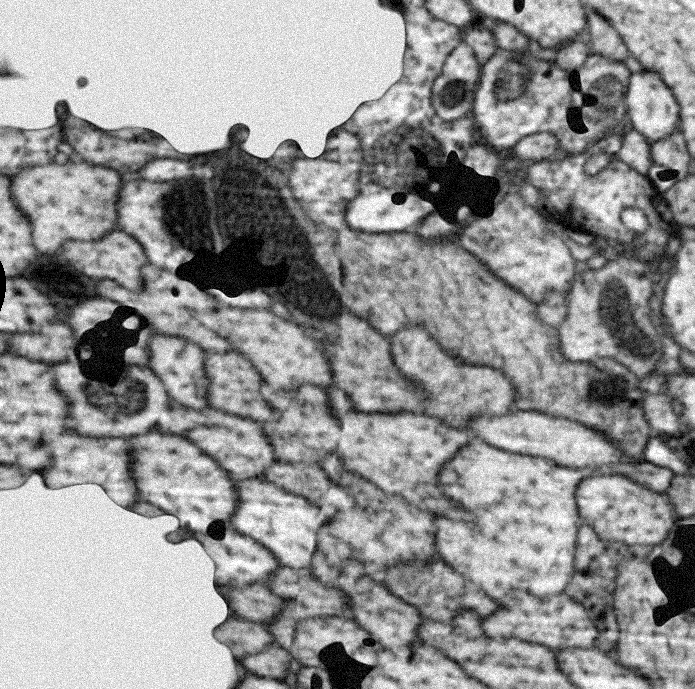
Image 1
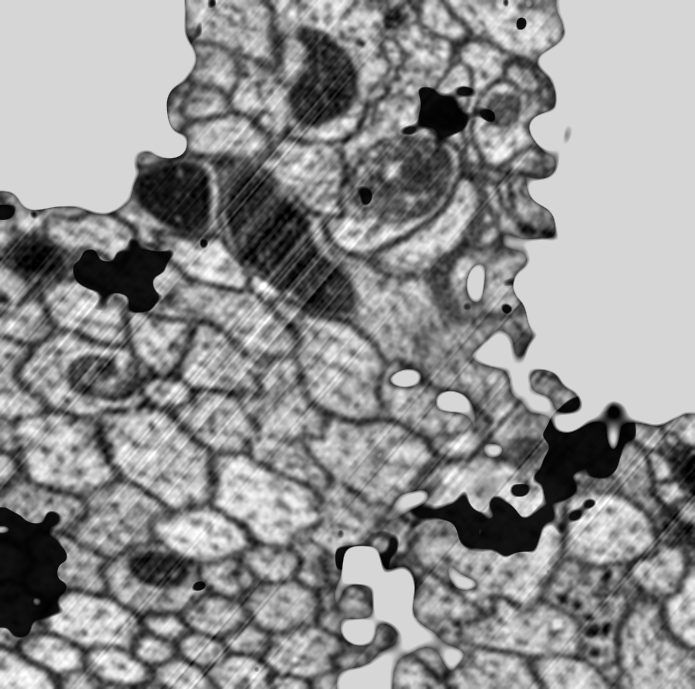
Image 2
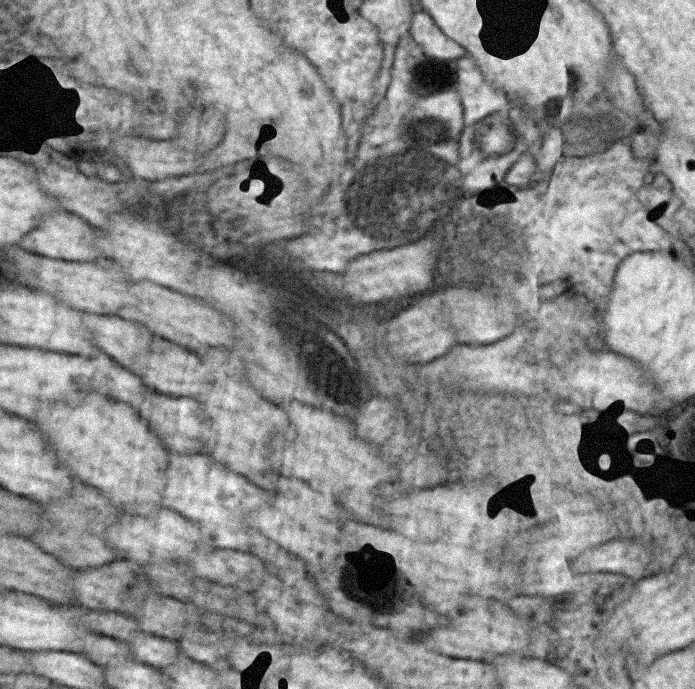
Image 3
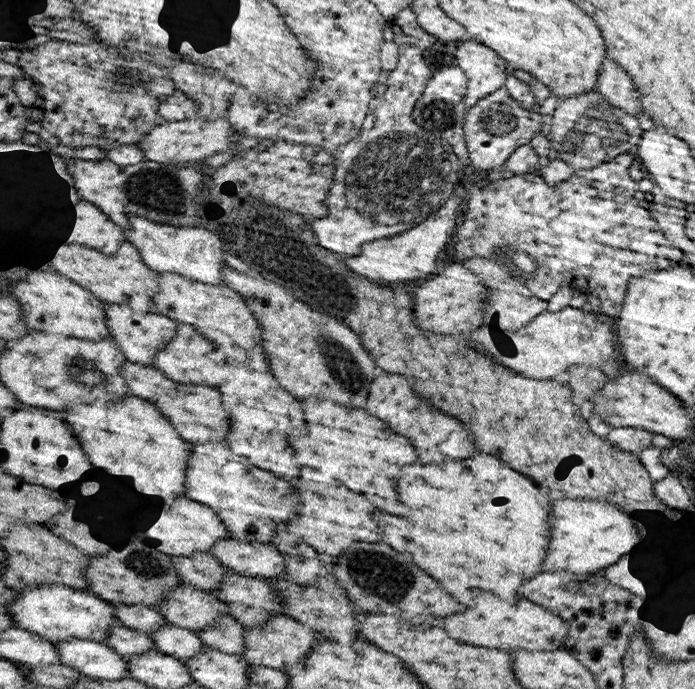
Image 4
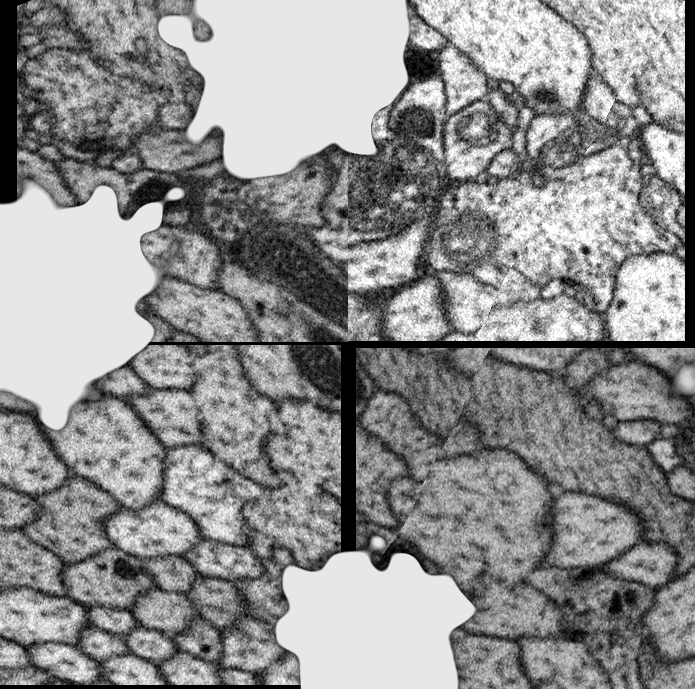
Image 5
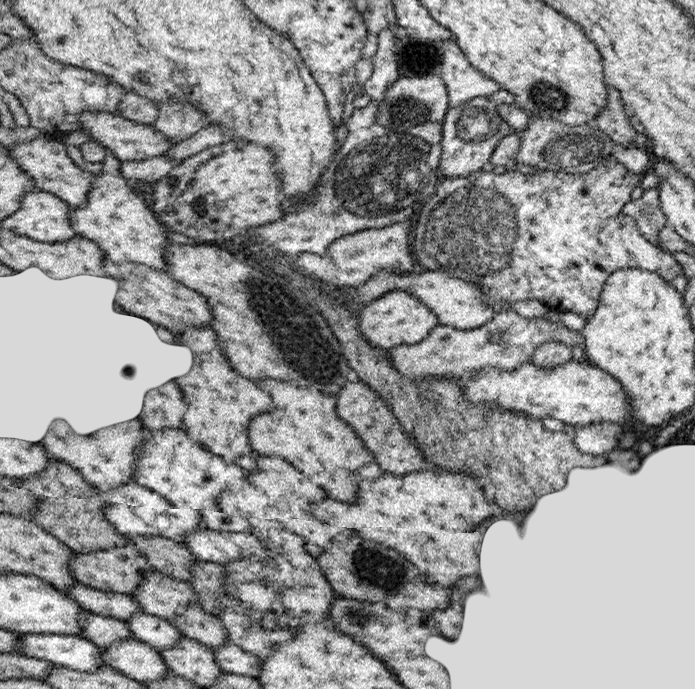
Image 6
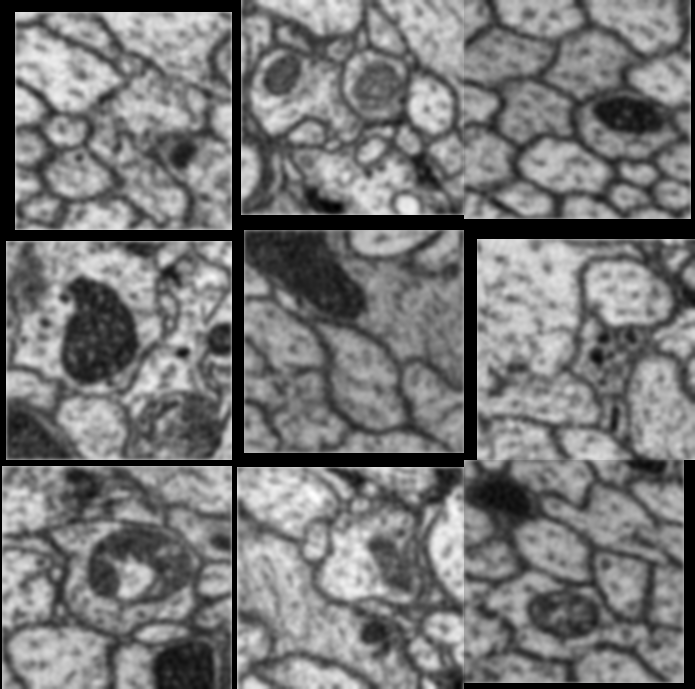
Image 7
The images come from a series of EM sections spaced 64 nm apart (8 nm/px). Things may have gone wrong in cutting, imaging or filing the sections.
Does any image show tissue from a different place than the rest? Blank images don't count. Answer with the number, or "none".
none

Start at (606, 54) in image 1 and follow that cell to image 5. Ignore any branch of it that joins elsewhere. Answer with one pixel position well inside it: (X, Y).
(599, 102)

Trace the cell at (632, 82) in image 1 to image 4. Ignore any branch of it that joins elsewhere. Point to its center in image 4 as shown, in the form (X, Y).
(673, 169)

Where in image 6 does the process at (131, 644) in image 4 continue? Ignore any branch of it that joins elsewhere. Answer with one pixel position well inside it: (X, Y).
(101, 631)

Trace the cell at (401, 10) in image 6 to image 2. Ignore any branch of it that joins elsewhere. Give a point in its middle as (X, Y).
(432, 11)

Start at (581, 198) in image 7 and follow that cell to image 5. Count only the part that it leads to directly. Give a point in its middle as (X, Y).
(65, 662)

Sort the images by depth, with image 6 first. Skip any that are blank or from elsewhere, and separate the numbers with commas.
6, 3, 5, 4, 2, 7, 1

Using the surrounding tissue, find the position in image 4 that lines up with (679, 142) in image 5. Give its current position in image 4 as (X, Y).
(682, 157)

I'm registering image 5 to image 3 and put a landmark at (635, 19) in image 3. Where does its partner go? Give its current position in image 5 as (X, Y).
(618, 43)

